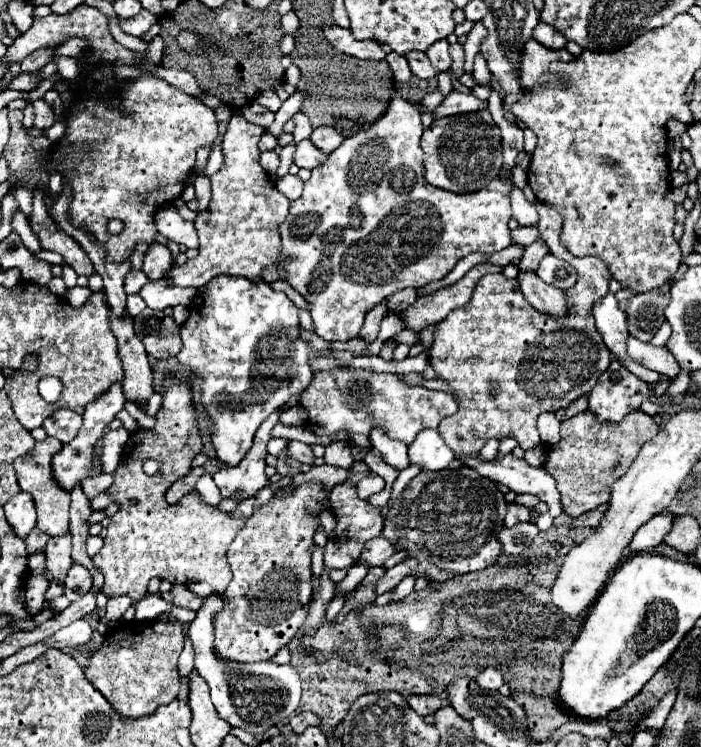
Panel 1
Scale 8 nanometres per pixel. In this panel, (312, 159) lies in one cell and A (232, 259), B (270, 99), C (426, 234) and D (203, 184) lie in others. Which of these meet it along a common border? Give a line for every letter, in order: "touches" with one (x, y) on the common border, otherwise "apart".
A: apart
B: apart
C: touches (321, 162)
D: apart

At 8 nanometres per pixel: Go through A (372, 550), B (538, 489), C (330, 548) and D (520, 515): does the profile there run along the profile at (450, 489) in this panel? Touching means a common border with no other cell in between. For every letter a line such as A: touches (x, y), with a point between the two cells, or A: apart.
A: touches (390, 541)
B: touches (480, 473)
C: touches (383, 526)
D: touches (505, 514)

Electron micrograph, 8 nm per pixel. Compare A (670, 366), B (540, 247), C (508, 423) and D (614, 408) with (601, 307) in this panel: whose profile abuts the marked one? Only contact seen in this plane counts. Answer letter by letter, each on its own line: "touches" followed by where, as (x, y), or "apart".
A: touches (637, 361)
B: apart
C: touches (596, 326)
D: touches (632, 372)

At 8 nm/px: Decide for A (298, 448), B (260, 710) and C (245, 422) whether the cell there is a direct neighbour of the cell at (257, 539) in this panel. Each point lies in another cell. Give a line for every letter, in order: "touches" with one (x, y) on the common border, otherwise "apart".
A: apart
B: touches (213, 642)
C: apart

